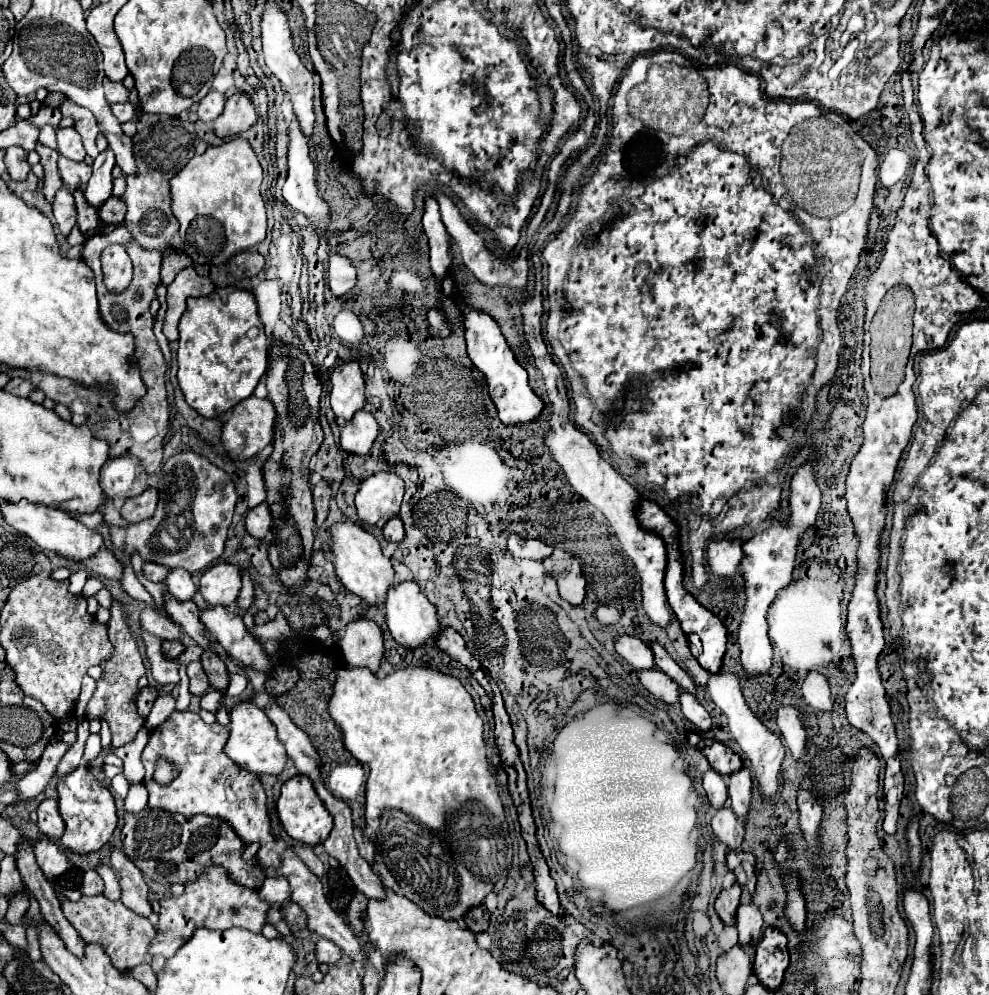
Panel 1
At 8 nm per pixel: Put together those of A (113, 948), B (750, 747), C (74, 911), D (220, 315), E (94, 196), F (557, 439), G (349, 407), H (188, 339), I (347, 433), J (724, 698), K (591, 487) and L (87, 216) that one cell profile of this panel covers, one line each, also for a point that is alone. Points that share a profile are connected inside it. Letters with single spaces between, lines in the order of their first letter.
A C
B J
D H
E
F K
G
I
L

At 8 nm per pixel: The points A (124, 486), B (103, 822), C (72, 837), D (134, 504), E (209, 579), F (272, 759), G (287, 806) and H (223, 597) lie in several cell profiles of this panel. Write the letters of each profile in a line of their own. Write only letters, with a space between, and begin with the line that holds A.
A
B C
D
E H
F
G

